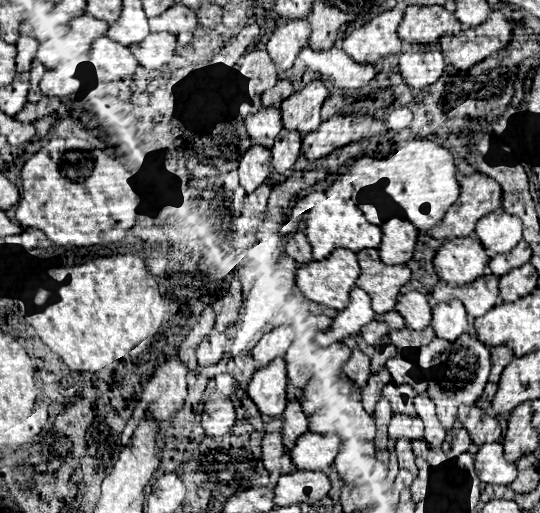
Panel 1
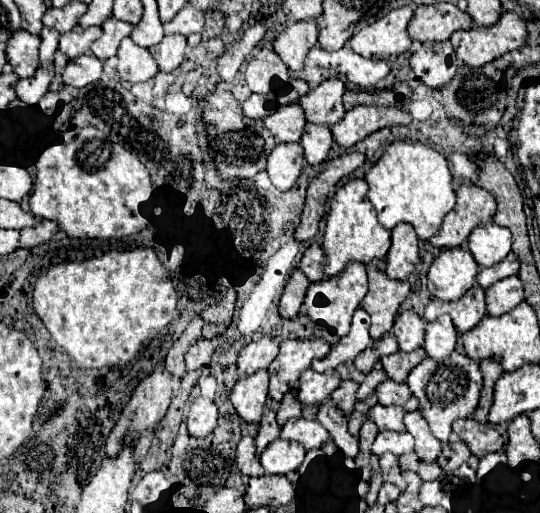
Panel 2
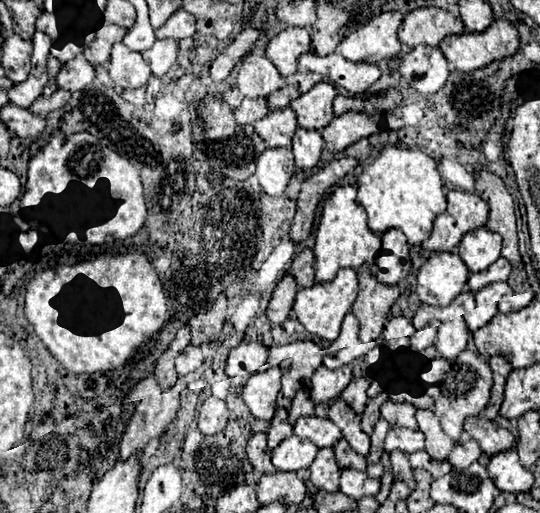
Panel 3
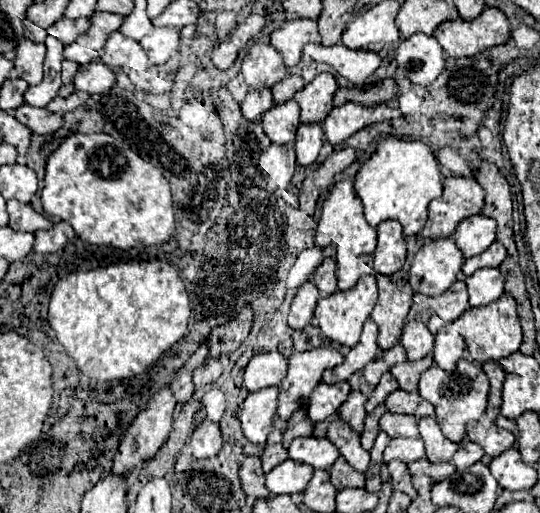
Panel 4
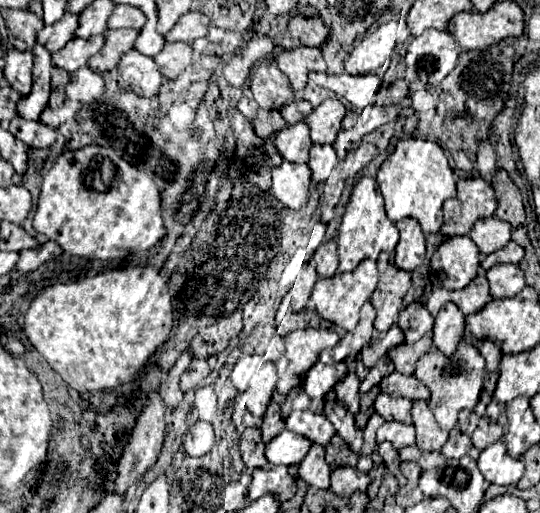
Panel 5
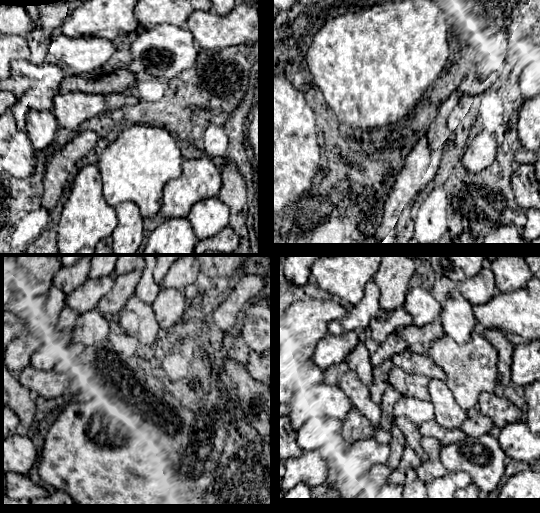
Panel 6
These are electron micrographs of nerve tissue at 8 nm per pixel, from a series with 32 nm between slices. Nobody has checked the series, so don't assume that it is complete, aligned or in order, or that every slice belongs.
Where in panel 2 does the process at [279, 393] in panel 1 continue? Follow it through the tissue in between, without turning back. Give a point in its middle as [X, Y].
[250, 393]

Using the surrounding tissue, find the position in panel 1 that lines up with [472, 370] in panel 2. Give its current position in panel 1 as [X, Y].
[482, 357]

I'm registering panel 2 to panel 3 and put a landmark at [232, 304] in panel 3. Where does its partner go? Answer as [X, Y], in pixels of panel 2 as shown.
[242, 300]

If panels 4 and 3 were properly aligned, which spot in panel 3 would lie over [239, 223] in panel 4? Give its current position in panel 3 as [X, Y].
[214, 212]

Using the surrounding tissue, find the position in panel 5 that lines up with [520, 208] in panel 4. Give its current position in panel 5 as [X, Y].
[532, 211]

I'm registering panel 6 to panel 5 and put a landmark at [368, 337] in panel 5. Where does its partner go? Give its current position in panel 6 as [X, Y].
[374, 312]

